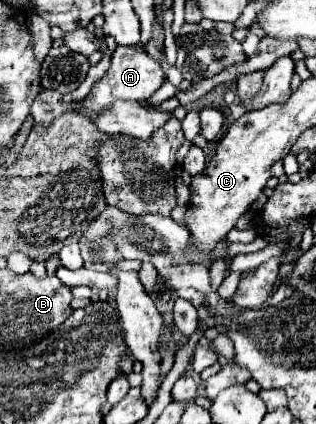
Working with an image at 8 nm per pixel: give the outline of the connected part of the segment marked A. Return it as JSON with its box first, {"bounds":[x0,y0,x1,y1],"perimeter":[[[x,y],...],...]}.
{"bounds":[82,47,164,121],"perimeter":[[[118,47],[114,51],[114,59],[110,63],[110,69],[106,75],[92,87],[92,91],[82,99],[82,115],[86,115],[90,121],[100,115],[100,111],[108,109],[114,101],[146,101],[162,83],[164,83],[164,71],[158,61],[150,59],[146,51],[136,51],[130,47]]]}

